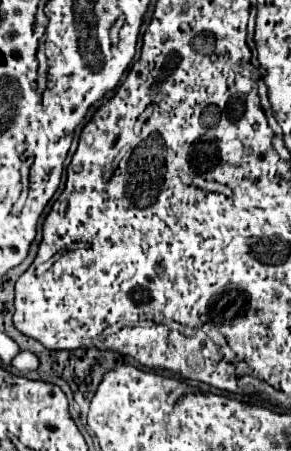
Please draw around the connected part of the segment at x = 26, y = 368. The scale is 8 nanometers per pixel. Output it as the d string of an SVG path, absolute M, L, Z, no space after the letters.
M21 350L21 352L13 358L11 364L13 364L17 370L21 370L21 372L33 372L33 370L39 368L39 358L37 358L33 352L29 352L29 350Z

